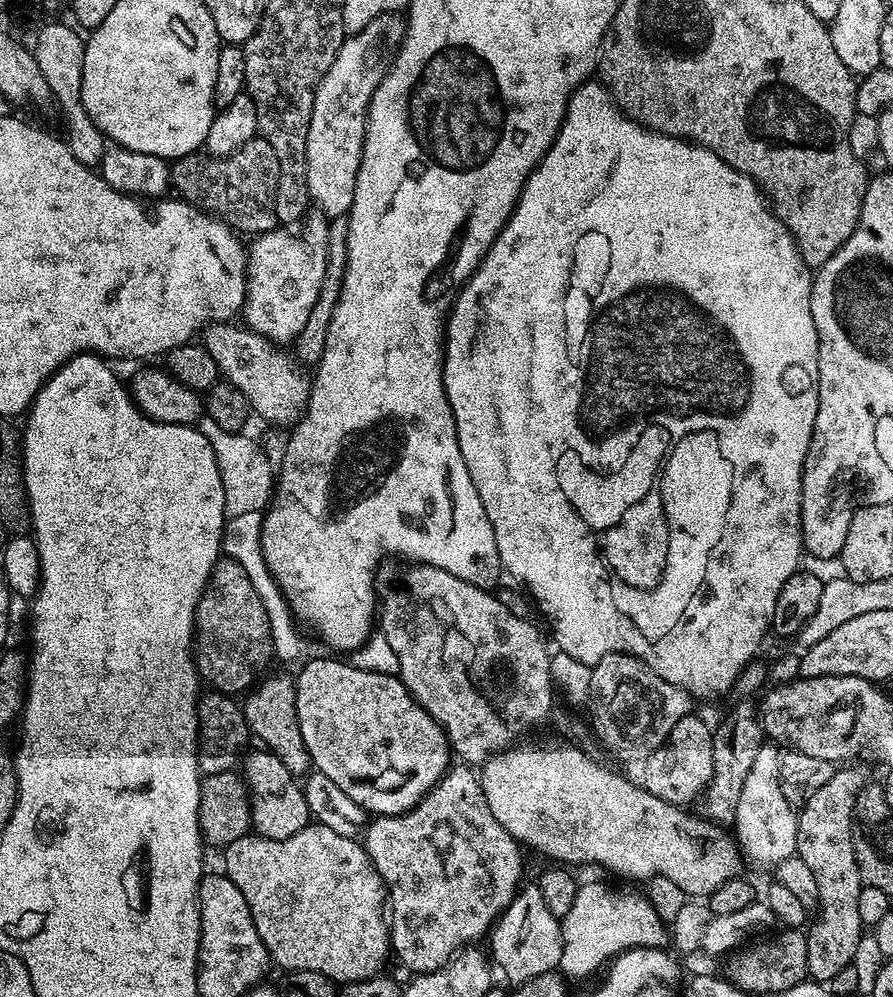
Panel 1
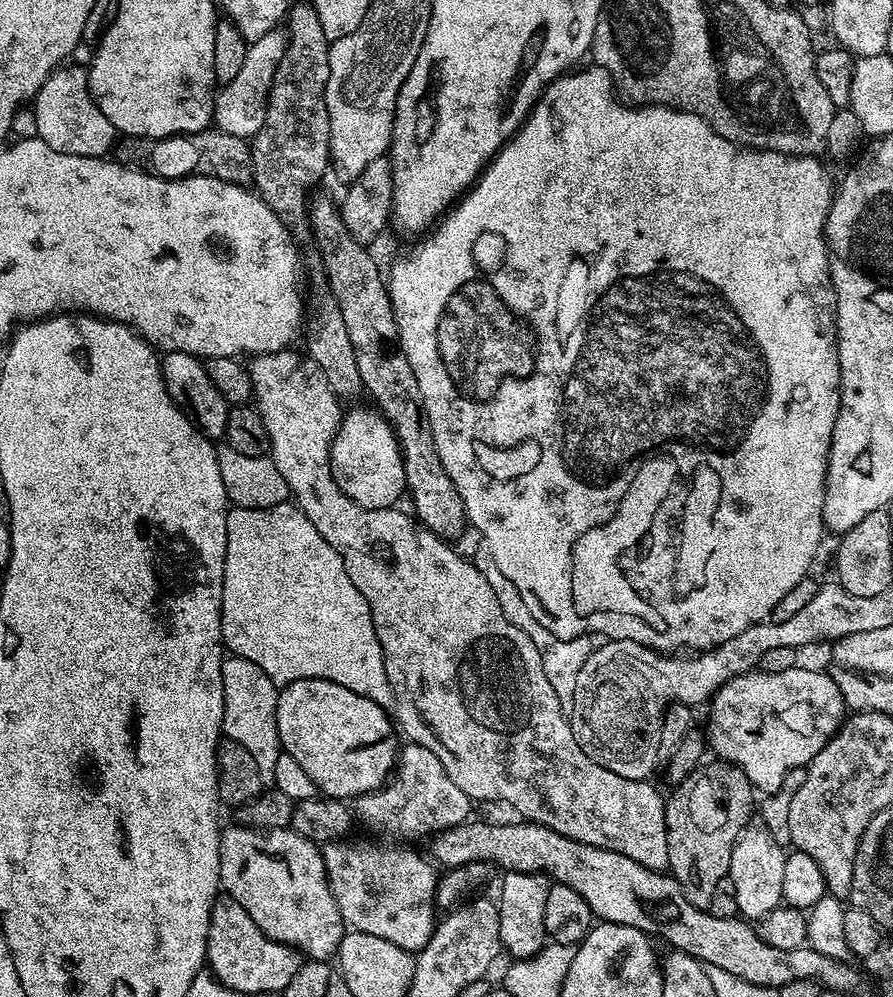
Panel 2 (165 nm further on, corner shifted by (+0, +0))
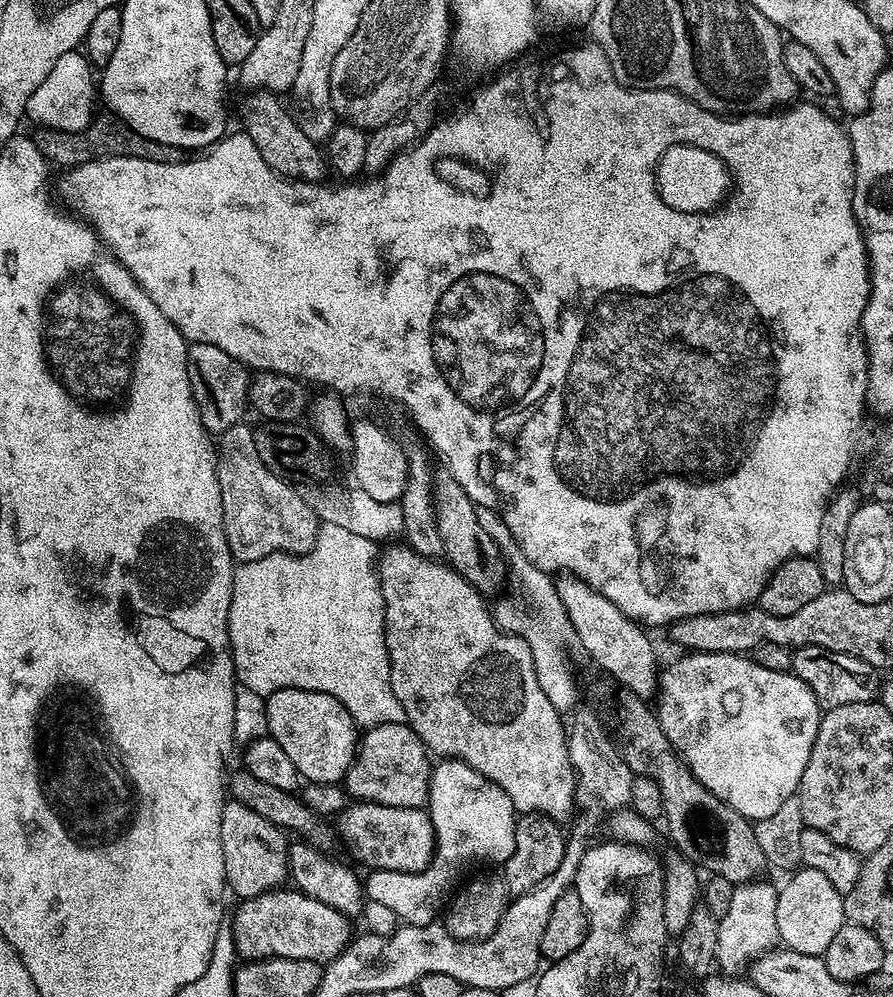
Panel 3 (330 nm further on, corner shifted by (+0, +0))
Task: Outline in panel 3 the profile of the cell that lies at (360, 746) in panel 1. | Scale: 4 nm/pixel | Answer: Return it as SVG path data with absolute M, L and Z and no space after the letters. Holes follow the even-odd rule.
M297 688L278 690L266 701L267 735L278 742L282 750L286 750L286 758L298 766L301 777L314 784L341 783L358 747L358 726L354 718L350 718L346 706L342 706L342 702L330 694Z

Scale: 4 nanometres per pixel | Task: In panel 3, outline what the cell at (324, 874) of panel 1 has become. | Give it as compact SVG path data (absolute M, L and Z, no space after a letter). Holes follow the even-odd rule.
M235 802L225 803L222 810L222 854L224 855L224 879L227 887L237 892L237 897L260 896L281 887L283 880L289 879L288 875L288 849L289 841L284 841L285 833L276 828L262 814L254 814L250 806L242 806Z

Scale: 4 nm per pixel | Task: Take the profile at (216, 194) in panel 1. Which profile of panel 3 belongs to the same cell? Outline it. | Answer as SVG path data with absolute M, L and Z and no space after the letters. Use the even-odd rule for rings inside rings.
M107 110L93 115L92 121L77 132L63 132L62 130L41 127L37 127L35 131L34 139L38 150L44 155L44 159L52 166L61 164L61 169L64 170L74 168L78 164L85 164L102 156L147 158L163 164L179 164L186 156L183 148L166 146L165 144L142 138L142 134L138 134L138 130L130 130L130 126L126 126L126 122L122 122L122 118L118 118L113 112Z

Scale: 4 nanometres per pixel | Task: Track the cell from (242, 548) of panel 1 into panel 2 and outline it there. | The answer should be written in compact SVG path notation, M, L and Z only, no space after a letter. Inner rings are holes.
M295 503L269 508L229 507L220 621L225 649L233 656L254 662L277 686L299 680L329 680L354 690L362 698L370 698L370 702L386 710L396 707L370 606L358 586L350 582L338 550L314 530L314 522Z

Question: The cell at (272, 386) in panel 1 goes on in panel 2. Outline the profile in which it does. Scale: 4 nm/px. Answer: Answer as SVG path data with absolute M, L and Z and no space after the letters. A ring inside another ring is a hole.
M285 350L283 352L267 352L261 356L252 356L251 363L247 365L248 373L252 379L252 393L254 395L254 407L260 413L262 422L266 426L268 435L268 446L270 458L274 466L278 466L278 474L286 478L286 486L291 499L296 507L303 510L306 518L314 522L314 530L338 550L342 562L346 566L346 574L350 574L350 582L358 586L362 598L370 606L370 614L374 622L374 630L378 634L378 642L382 646L382 654L386 662L386 678L390 678L390 690L394 690L396 707L394 709L394 720L399 731L408 735L407 739L418 746L426 746L442 766L446 766L446 774L450 774L450 782L462 790L468 799L473 802L479 800L501 800L504 804L509 804L517 812L521 821L530 824L541 824L566 838L574 838L574 842L586 842L586 846L598 846L602 850L610 850L622 854L626 858L634 858L642 866L646 866L655 872L664 872L668 867L668 847L666 846L666 814L664 813L665 797L660 796L660 792L651 783L651 779L631 780L622 778L622 774L614 774L614 770L606 770L606 766L598 766L594 758L590 758L578 746L574 738L574 730L570 723L566 710L560 705L558 694L554 694L554 686L546 678L546 670L542 670L542 658L530 642L530 638L518 626L514 626L502 614L502 606L498 606L498 597L494 595L494 590L490 590L490 582L482 578L480 571L476 569L475 563L464 556L459 556L452 549L453 545L449 541L440 539L420 523L415 515L399 512L399 507L390 508L367 508L358 506L354 498L350 498L338 486L338 482L332 473L332 443L336 437L336 431L340 428L342 419L342 400L336 396L327 382L326 374L319 369L318 365L307 355L299 356L296 350Z

